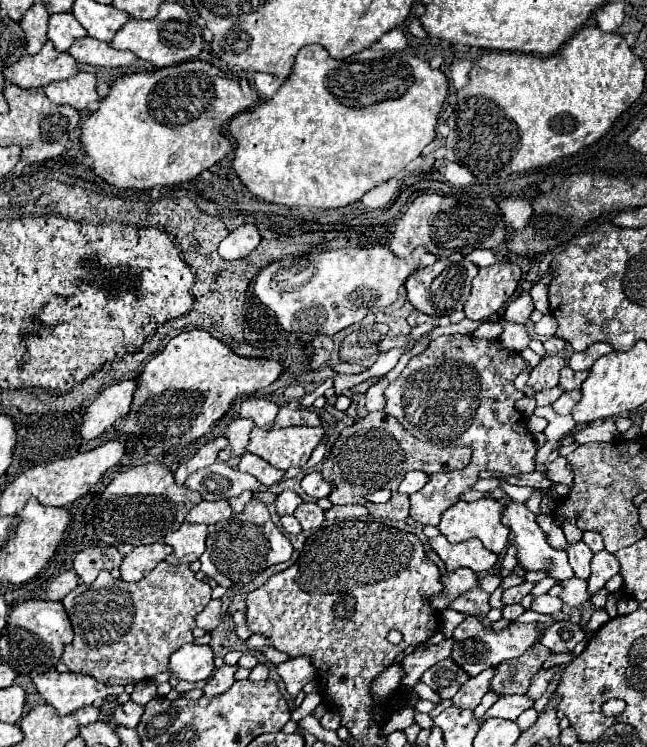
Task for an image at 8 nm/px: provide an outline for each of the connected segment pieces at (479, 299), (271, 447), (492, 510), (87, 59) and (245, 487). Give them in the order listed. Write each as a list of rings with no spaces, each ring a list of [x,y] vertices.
[[[501,261],[481,267],[473,279],[471,297],[463,311],[471,321],[485,321],[497,313],[515,293],[521,279],[521,267],[513,261]]]
[[[253,427],[247,449],[273,467],[287,471],[291,467],[303,467],[323,435],[323,427],[285,427],[271,431]]]
[[[479,499],[473,503],[467,501],[459,501],[455,505],[451,505],[443,515],[441,515],[441,523],[439,523],[439,531],[441,535],[447,537],[449,543],[461,543],[465,539],[481,539],[483,545],[493,551],[493,553],[501,553],[509,541],[509,527],[505,527],[501,523],[501,515],[503,515],[503,505],[497,499]]]
[[[93,37],[75,41],[69,49],[69,55],[75,57],[79,63],[97,67],[125,67],[137,61],[137,55],[133,55],[133,51],[117,51],[109,43]]]
[[[213,463],[193,473],[185,481],[185,485],[193,491],[199,491],[207,501],[239,497],[243,491],[251,493],[261,491],[261,483],[255,477],[249,477],[247,473],[241,473],[239,469],[227,463]]]

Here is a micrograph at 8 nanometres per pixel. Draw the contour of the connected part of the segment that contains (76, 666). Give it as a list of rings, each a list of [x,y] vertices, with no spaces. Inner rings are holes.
[[[161,561],[147,577],[139,583],[125,583],[123,579],[113,579],[111,573],[101,571],[93,585],[77,585],[67,597],[63,605],[73,623],[75,639],[71,645],[65,645],[61,661],[73,673],[83,673],[95,677],[103,685],[129,685],[139,683],[143,679],[153,679],[157,673],[169,669],[169,657],[185,643],[193,641],[195,615],[205,609],[211,601],[211,587],[205,581],[195,579],[195,573],[189,565],[169,565]]]

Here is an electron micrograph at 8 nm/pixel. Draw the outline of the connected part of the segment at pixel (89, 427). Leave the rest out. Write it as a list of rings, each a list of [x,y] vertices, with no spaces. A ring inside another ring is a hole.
[[[137,379],[119,381],[111,387],[107,387],[89,407],[83,417],[81,435],[85,441],[95,439],[101,435],[107,427],[111,427],[117,419],[125,417],[129,413],[131,397],[137,389]]]

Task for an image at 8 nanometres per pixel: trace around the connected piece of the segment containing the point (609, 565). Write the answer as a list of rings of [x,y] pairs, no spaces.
[[[601,549],[593,555],[591,559],[591,577],[589,577],[589,593],[595,595],[615,573],[619,573],[619,565],[617,565],[617,559]]]

